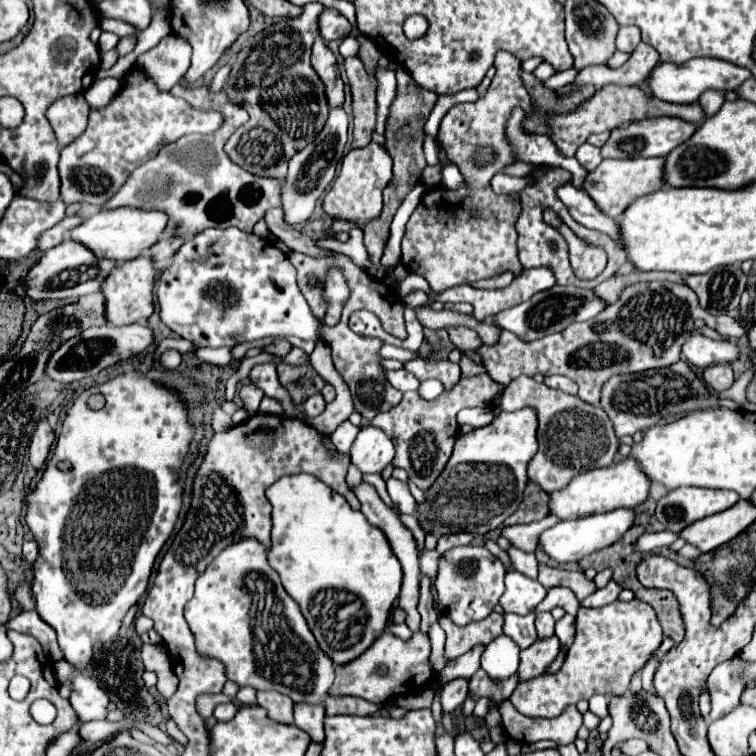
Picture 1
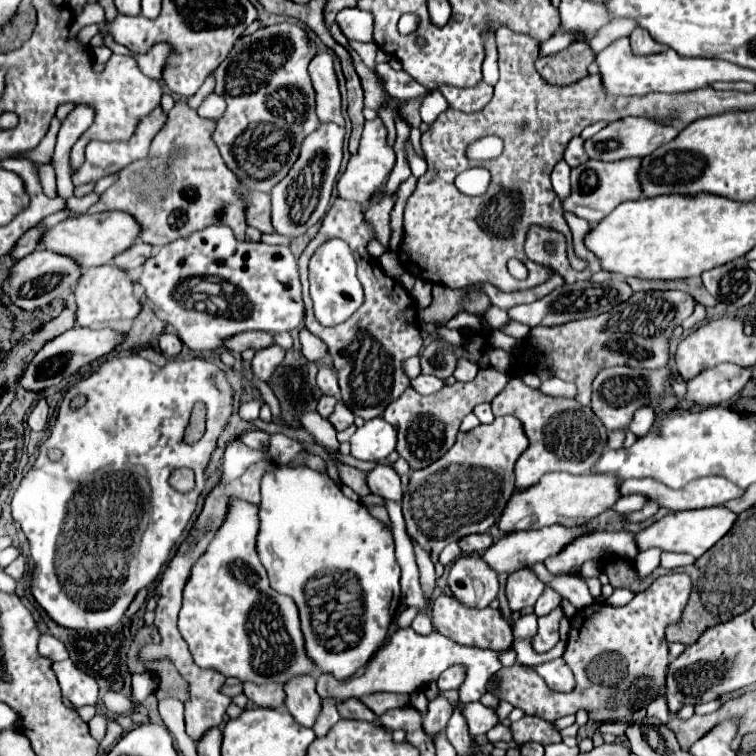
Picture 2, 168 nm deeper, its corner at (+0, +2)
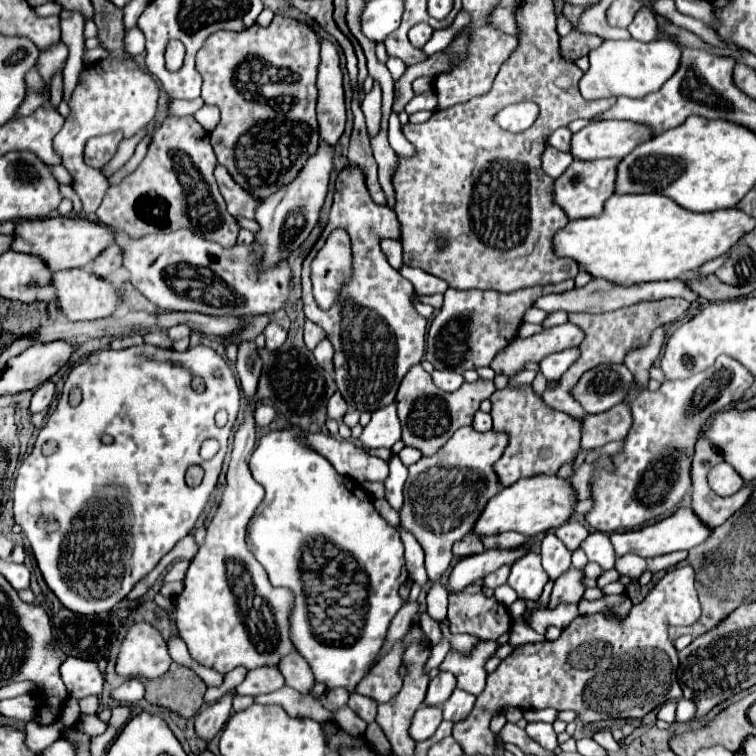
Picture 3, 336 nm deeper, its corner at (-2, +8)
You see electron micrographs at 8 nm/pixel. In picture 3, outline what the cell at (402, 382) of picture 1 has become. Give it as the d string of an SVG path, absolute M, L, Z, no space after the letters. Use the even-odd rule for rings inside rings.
M433 370L431 374L433 384L445 392L453 392L463 384L463 376L455 374L455 372L443 372L443 370Z

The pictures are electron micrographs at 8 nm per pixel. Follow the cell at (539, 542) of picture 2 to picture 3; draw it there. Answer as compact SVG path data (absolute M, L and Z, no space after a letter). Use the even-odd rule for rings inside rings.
M525 542L517 548L509 548L509 550L485 550L481 554L473 554L467 558L461 558L447 582L449 590L463 590L465 586L481 580L483 576L495 572L501 566L511 566L513 562L517 562L521 556L525 556L531 550L531 544Z

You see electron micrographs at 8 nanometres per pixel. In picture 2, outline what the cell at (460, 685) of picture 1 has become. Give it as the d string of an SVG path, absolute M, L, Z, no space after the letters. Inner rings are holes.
M437 696L429 702L427 714L423 716L423 732L427 736L433 736L445 728L445 722L449 720L449 714L453 714L453 706L447 702L447 698Z

